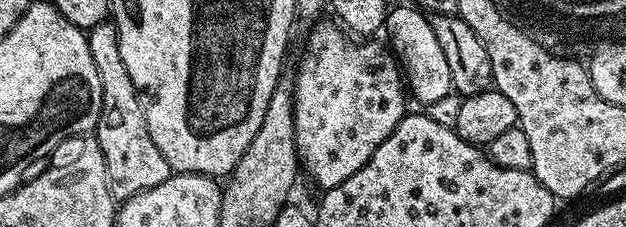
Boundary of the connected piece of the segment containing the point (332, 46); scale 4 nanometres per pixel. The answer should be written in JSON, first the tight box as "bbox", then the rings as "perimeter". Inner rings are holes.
{"bbox":[291,20,409,192],"perimeter":[[[319,20],[310,27],[311,35],[307,38],[307,43],[303,46],[303,55],[299,58],[299,67],[295,70],[295,82],[291,86],[291,95],[293,96],[293,124],[295,125],[295,148],[299,153],[299,165],[304,175],[308,174],[317,185],[320,191],[326,192],[337,188],[337,184],[345,184],[345,180],[349,180],[349,176],[353,176],[353,172],[357,172],[369,160],[369,156],[373,156],[373,152],[377,152],[377,148],[381,148],[381,144],[385,144],[385,140],[393,132],[393,128],[397,128],[397,124],[403,119],[403,115],[408,113],[409,103],[408,95],[405,93],[405,79],[401,73],[401,67],[392,51],[386,45],[383,46],[379,40],[363,40],[358,46],[358,41],[349,40],[348,35],[334,21],[323,22]]]}

